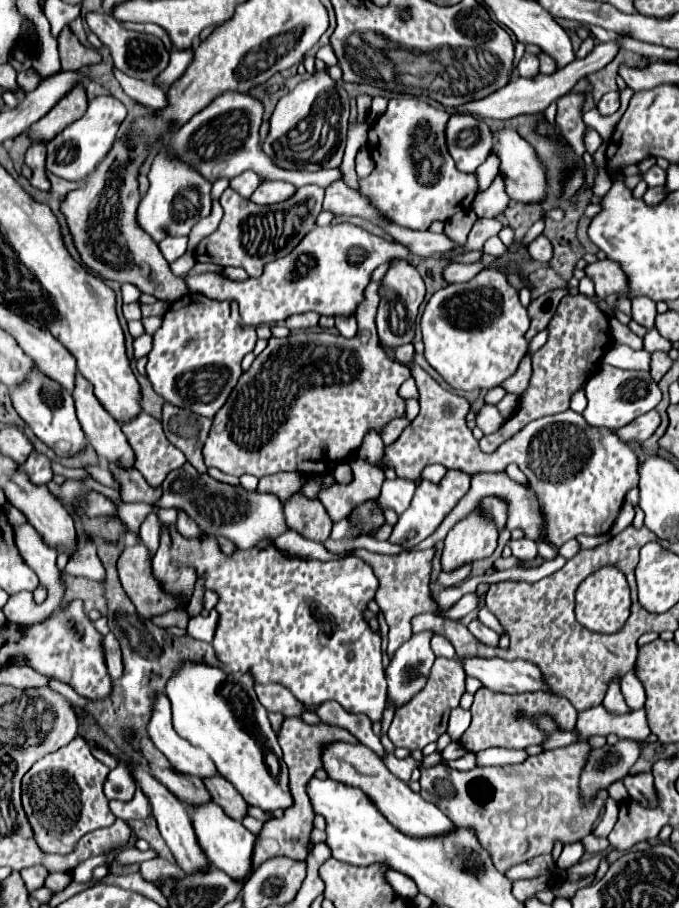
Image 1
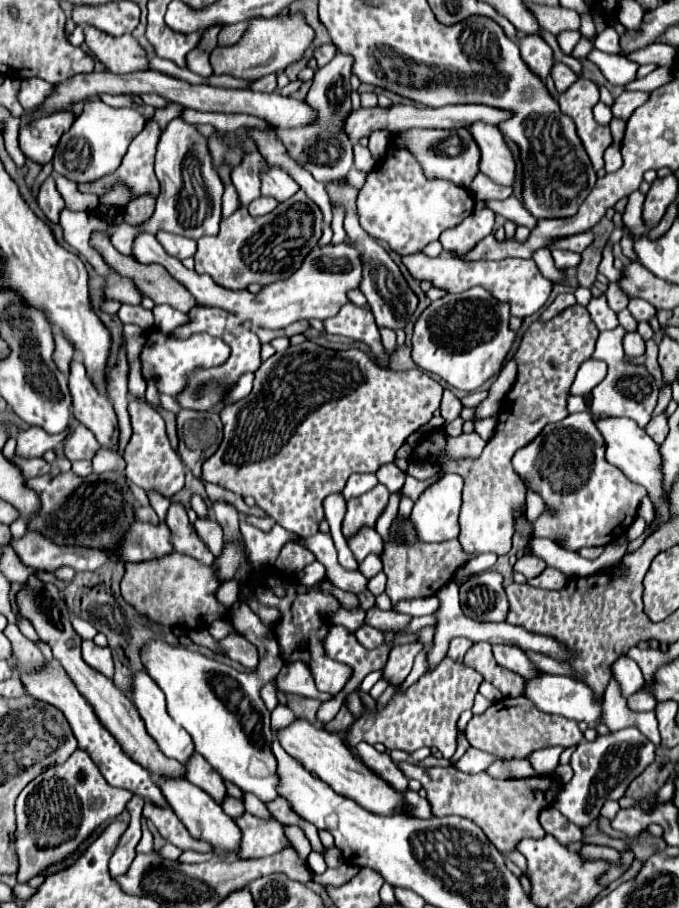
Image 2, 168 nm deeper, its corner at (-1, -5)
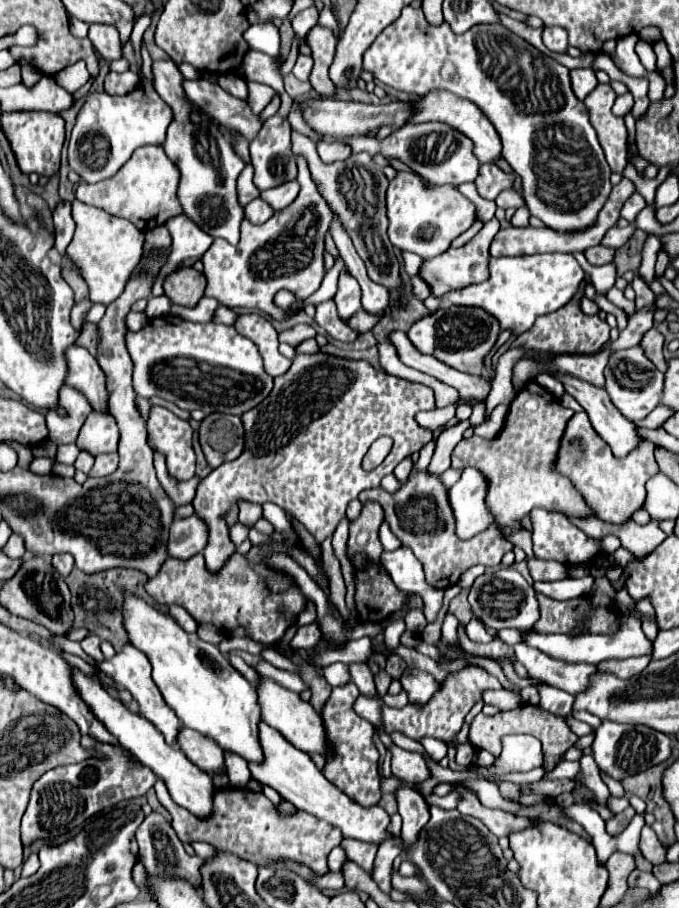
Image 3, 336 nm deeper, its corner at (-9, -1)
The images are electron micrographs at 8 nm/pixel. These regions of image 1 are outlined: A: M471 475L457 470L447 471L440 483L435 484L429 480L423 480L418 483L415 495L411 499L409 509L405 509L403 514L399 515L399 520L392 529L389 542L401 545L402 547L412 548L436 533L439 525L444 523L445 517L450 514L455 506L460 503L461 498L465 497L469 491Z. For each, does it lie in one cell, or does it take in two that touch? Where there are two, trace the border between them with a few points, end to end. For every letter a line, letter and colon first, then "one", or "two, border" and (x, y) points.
A: one

